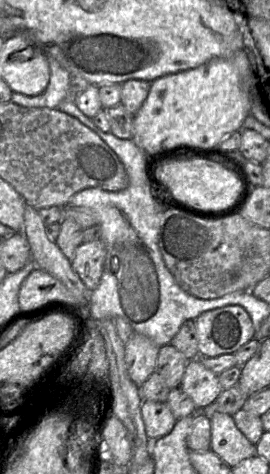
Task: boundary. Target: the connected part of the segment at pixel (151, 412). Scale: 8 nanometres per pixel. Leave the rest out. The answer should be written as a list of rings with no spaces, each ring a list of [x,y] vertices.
[[[144,400],[141,413],[147,437],[151,441],[169,434],[177,421],[166,402]]]

